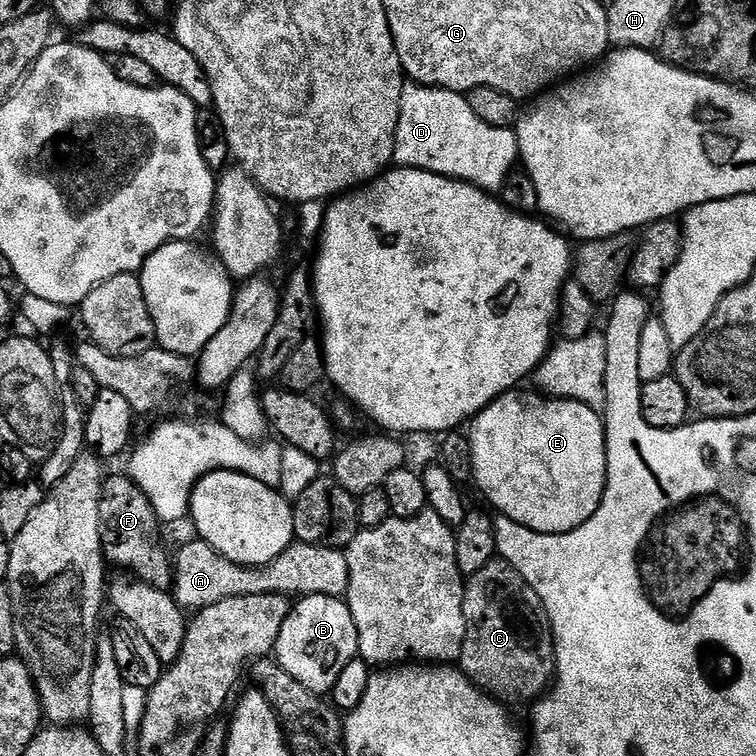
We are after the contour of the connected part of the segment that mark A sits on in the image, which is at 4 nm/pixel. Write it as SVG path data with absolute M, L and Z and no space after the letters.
M192 538L174 556L171 593L185 610L214 606L226 598L250 594L278 594L289 598L306 596L343 597L348 590L350 568L347 555L341 549L293 542L278 558L258 568L244 568L218 554L204 540Z

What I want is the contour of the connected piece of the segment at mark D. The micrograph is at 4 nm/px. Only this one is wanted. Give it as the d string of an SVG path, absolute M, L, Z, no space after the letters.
M405 83L402 90L402 106L398 114L398 130L394 146L393 161L401 168L417 168L423 172L433 172L451 180L465 180L489 194L499 193L506 174L517 167L520 147L512 128L499 128L482 122L470 110L467 95L451 92L445 88L428 88L425 84Z

